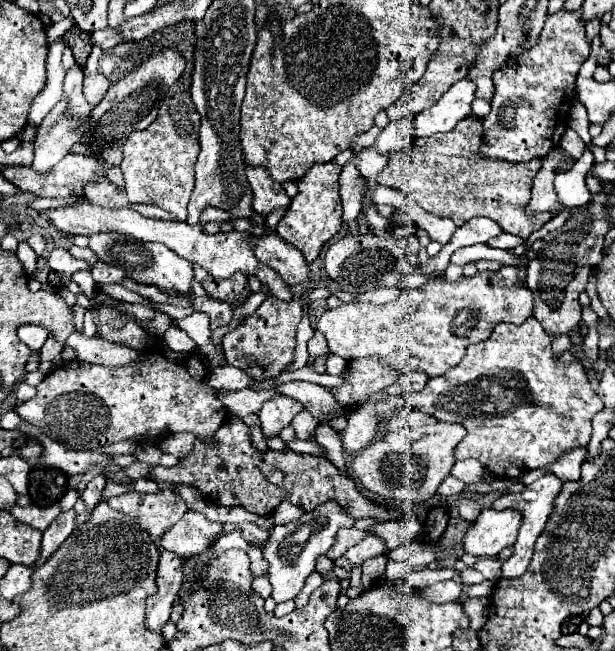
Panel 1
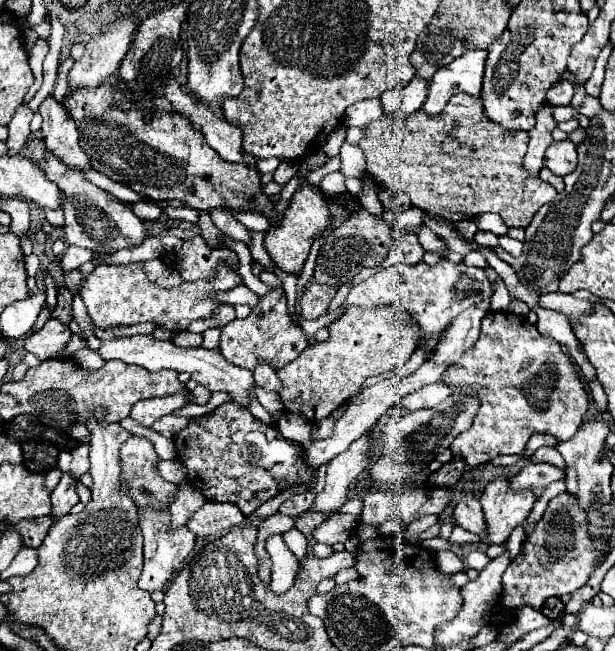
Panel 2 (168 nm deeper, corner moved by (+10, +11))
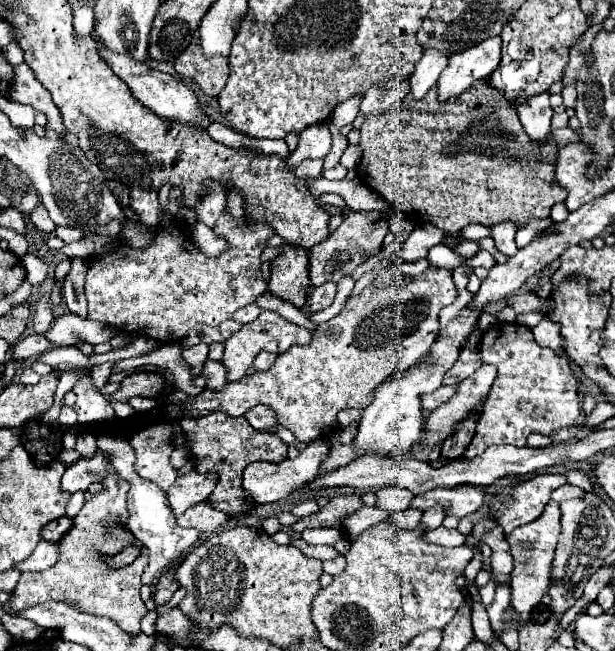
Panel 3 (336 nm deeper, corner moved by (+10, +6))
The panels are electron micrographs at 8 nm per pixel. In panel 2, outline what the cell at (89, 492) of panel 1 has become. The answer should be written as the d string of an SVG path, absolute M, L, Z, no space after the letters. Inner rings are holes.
M80 445L80 447L76 447L76 449L72 451L72 469L70 469L70 473L72 473L76 479L80 479L80 477L82 477L84 473L88 473L88 469L90 469L88 451L90 451L88 445Z

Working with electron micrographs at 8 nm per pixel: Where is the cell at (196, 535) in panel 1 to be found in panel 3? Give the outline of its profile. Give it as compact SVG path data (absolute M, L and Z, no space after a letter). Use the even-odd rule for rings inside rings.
M194 468L186 474L180 474L176 478L174 486L170 486L170 490L166 490L170 508L174 510L176 516L180 516L190 506L204 502L210 496L210 492L214 490L216 482L218 482L216 474L202 474L202 472L196 472Z

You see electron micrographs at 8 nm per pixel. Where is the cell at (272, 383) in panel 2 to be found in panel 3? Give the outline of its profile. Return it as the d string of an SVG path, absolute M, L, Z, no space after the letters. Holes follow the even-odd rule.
M260 352L260 354L256 356L256 360L254 360L256 372L266 372L266 370L270 370L272 364L274 364L274 360L276 360L276 354L272 354L272 352Z

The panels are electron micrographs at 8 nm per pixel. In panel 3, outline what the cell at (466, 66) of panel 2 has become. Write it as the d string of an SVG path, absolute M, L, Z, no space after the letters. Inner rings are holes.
M494 36L450 56L448 68L440 74L438 80L438 100L444 102L456 98L464 90L468 90L472 82L490 78L502 58L500 46L500 36Z

